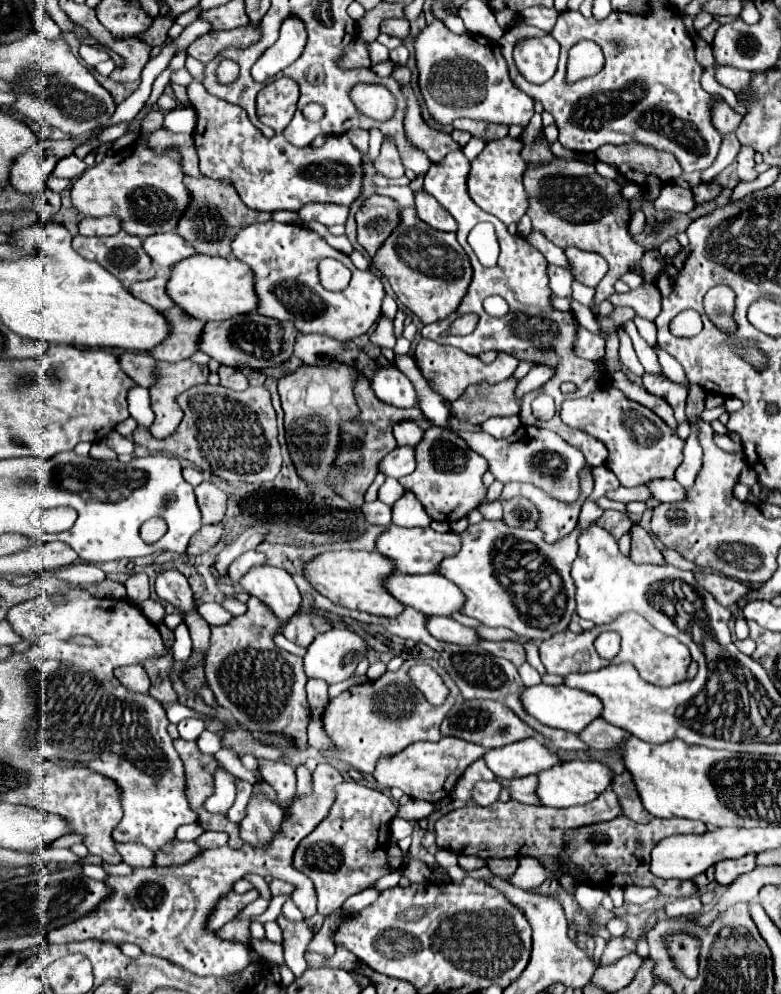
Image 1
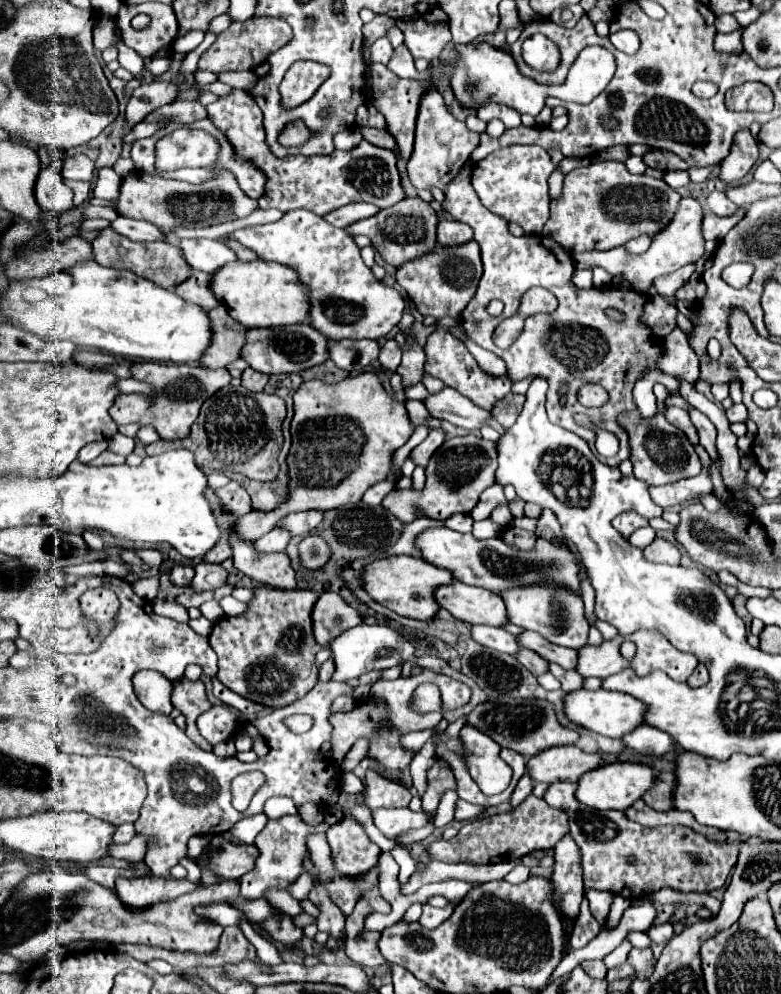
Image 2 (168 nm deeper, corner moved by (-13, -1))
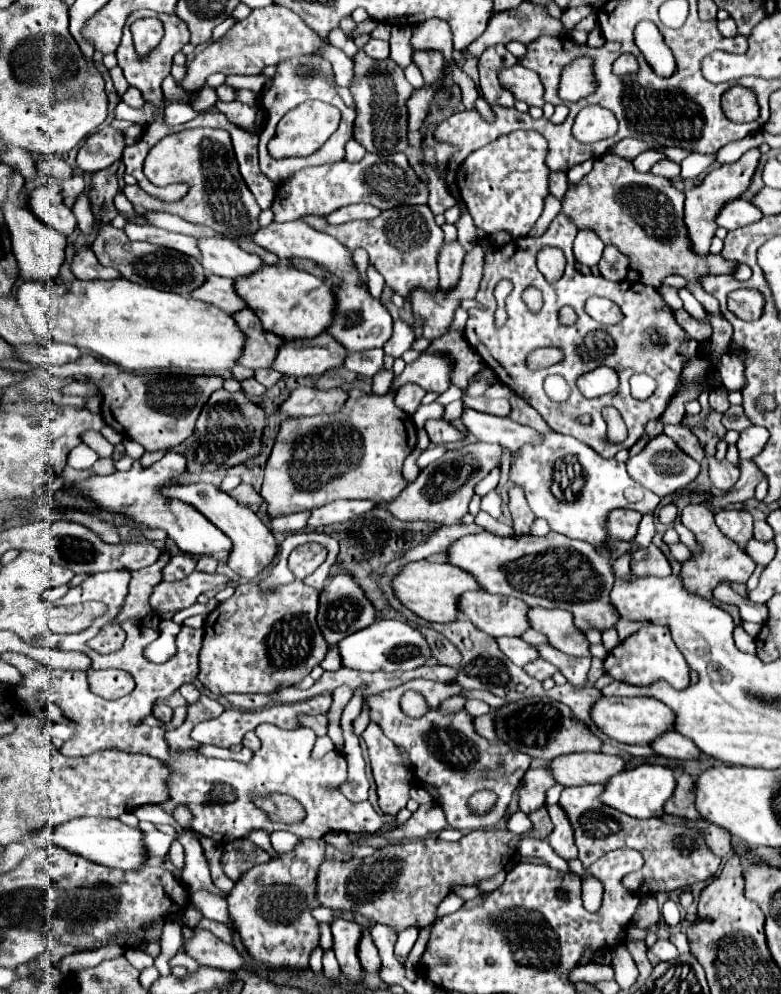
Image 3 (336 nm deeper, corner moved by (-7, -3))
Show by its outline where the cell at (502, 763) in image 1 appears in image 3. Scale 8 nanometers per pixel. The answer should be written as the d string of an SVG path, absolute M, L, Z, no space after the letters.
M571 753L551 763L553 777L565 787L607 783L613 775L625 771L625 759L607 753Z

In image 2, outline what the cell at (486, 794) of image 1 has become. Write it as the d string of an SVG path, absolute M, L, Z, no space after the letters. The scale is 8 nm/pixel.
M525 773L525 775L519 779L519 783L517 783L517 787L515 787L513 795L511 795L511 807L517 807L527 795L531 795L531 789L533 789L533 781L531 781L531 777Z

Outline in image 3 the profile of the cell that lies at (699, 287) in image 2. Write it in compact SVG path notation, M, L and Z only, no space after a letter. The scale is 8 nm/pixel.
M607 153L593 163L591 173L587 173L577 185L569 185L563 213L567 213L579 229L593 229L605 245L615 245L623 255L627 255L629 267L635 267L641 273L645 285L659 289L663 279L669 275L685 277L689 291L711 313L711 361L717 363L731 345L733 327L721 317L719 303L707 295L695 279L707 273L733 273L737 263L727 261L721 255L695 255L695 251L691 251L687 227L683 223L683 201L685 195L677 191L671 181L655 177L653 173L639 173L629 159Z

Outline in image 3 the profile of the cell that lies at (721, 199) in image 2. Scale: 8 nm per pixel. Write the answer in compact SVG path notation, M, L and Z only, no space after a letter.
M735 199L731 203L727 203L727 207L721 209L719 217L717 217L717 225L725 227L725 229L737 229L737 227L745 227L751 225L759 219L763 219L765 215L761 213L759 207L755 207L751 203L751 199Z

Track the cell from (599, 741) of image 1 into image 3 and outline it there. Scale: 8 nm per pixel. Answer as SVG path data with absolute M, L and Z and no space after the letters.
M677 731L665 733L661 739L655 739L655 743L651 743L651 747L665 757L671 759L697 759L699 755L703 755L695 743L691 743L691 739L687 739L685 735L679 735Z

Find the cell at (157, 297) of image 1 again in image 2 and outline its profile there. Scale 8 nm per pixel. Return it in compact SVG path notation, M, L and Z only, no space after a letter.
M193 271L189 279L175 287L175 293L193 305L201 305L203 309L213 309L219 305L219 301L209 291L209 275L201 271Z

